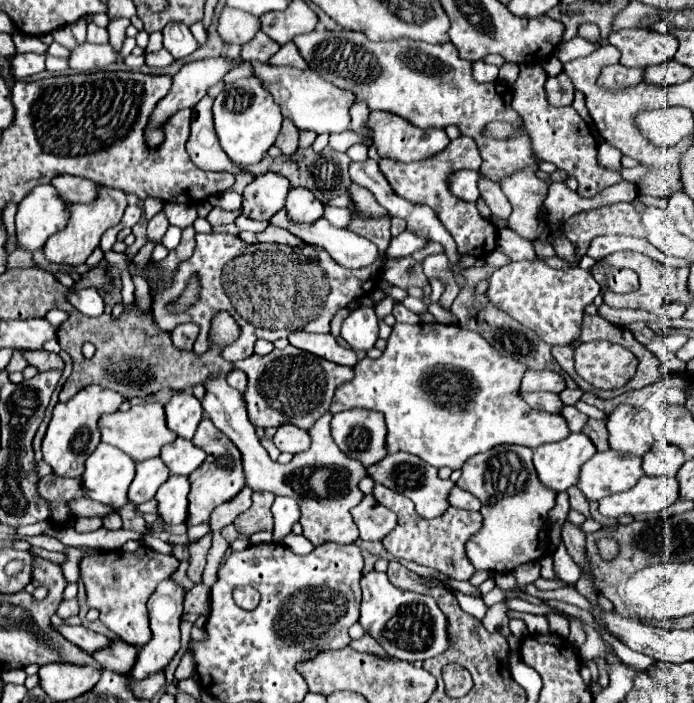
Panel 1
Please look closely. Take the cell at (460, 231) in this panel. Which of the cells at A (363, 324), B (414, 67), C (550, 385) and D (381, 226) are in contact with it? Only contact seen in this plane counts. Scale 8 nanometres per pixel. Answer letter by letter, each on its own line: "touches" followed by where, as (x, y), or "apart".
A: apart
B: touches (477, 148)
C: apart
D: apart

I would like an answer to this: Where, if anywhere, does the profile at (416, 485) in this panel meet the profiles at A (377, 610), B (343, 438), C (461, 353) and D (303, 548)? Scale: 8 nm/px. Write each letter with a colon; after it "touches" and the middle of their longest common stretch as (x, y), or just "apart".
A: apart
B: touches (376, 461)
C: touches (416, 456)
D: apart

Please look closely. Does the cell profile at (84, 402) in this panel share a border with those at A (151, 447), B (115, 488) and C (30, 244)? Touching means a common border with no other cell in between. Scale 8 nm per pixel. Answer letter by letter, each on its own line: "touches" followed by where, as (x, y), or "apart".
A: touches (99, 418)
B: touches (87, 458)
C: apart

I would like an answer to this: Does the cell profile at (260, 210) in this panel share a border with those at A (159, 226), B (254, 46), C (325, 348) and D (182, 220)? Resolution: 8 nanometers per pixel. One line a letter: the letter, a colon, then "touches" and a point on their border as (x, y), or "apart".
A: apart
B: apart
C: apart
D: apart

